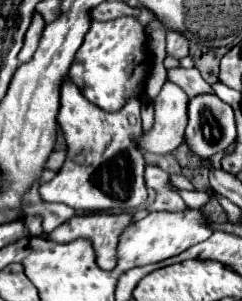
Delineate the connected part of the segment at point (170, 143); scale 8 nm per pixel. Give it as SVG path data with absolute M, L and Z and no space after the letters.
M166 81L158 97L154 99L156 123L150 133L142 133L138 145L152 153L172 153L184 141L186 129L186 101L190 97L182 87Z

